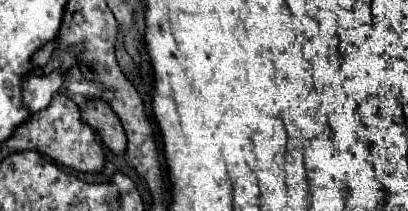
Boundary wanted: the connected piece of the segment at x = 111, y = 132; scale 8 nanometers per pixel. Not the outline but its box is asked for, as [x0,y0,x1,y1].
[82,100,128,154]

